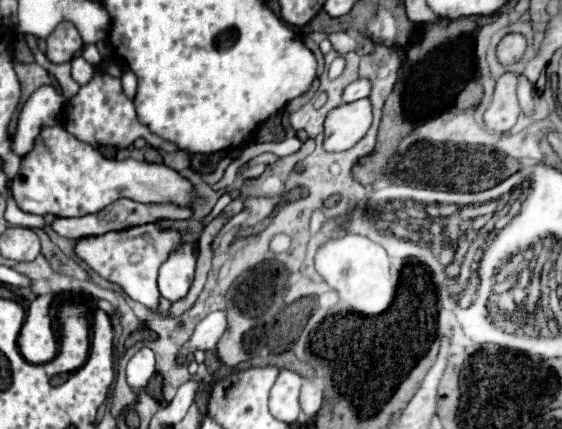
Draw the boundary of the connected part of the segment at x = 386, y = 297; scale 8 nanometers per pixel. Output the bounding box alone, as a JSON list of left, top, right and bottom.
[315,234,397,316]

